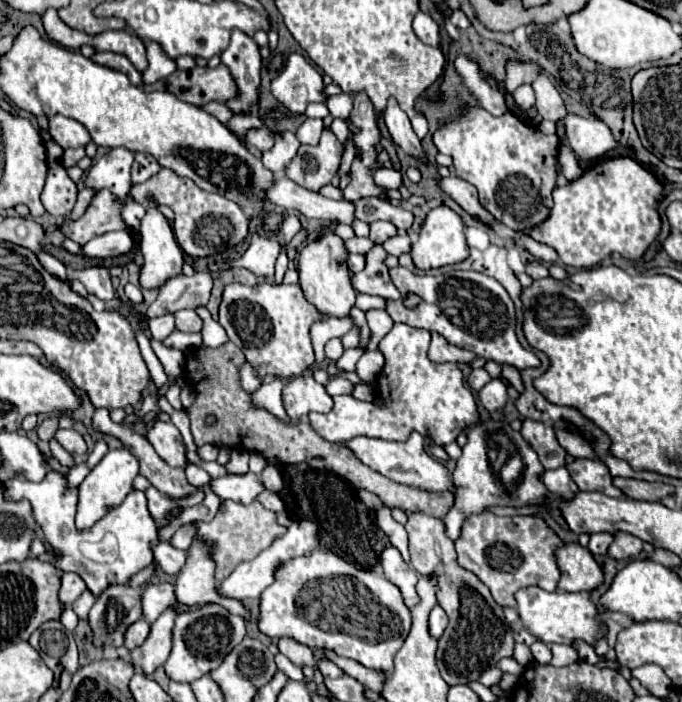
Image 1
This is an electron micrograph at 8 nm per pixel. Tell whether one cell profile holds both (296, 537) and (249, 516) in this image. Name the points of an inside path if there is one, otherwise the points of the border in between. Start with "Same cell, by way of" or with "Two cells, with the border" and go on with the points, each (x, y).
Two cells, with the border (217, 583), (221, 583), (225, 578), (228, 578), (239, 564), (254, 560), (263, 550), (271, 546), (277, 538), (284, 536), (288, 528)

